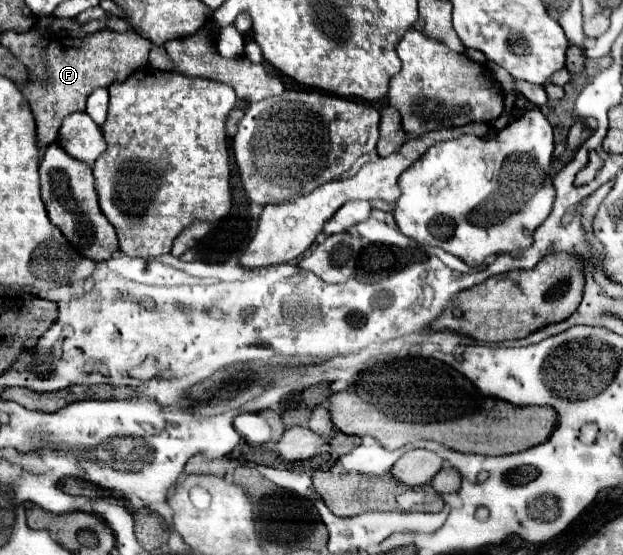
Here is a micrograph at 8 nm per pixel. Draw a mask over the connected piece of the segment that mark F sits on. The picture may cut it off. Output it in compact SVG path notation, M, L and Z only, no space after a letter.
M101 30L83 38L51 38L49 44L45 46L45 50L41 50L43 62L45 62L45 70L47 76L43 78L33 78L29 80L25 86L21 86L23 98L29 102L29 108L35 116L37 122L37 138L41 144L53 144L57 140L57 130L63 122L65 116L69 116L71 112L85 112L85 102L91 94L91 90L97 88L109 88L113 82L125 82L131 74L135 74L139 68L143 68L147 64L151 52L151 42L147 42L143 36L139 36L135 30L127 30L123 34L111 32L111 30Z

